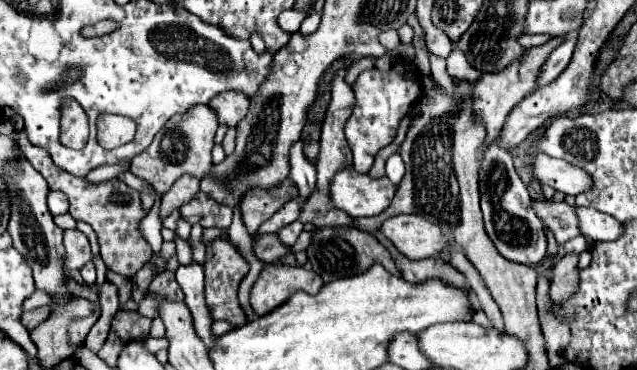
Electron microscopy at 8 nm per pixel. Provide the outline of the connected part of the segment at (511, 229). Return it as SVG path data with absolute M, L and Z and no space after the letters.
M493 141L481 161L479 167L479 193L481 193L481 211L485 221L485 231L497 251L513 263L537 265L543 261L547 251L547 239L541 219L535 215L531 207L531 195L519 175L515 173L513 159L509 149L499 147L499 141Z

